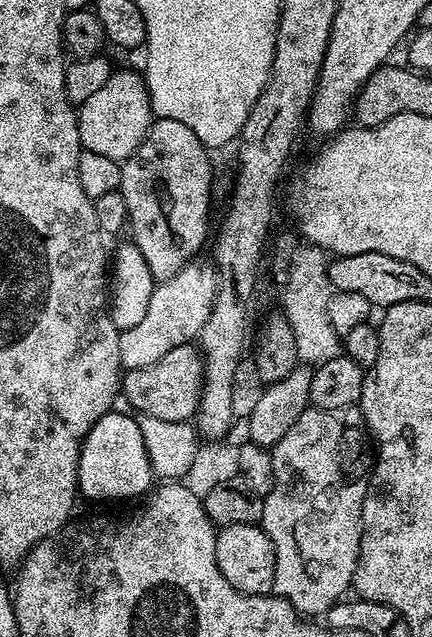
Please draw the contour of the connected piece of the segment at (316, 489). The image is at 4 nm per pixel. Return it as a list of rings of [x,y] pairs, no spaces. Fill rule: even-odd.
[[[309,408],[302,412],[302,416],[298,416],[298,420],[294,420],[290,432],[286,432],[286,436],[282,436],[282,440],[278,440],[278,444],[271,447],[270,450],[272,463],[274,464],[274,484],[270,488],[268,495],[263,498],[264,507],[262,508],[259,525],[263,526],[266,536],[270,536],[270,540],[274,544],[274,552],[276,553],[272,593],[278,598],[284,598],[296,609],[297,614],[301,616],[316,616],[312,614],[327,615],[328,609],[335,602],[341,601],[347,595],[344,593],[347,590],[351,591],[354,586],[356,565],[360,555],[362,528],[364,527],[362,524],[362,508],[364,507],[364,498],[368,495],[368,483],[370,481],[370,442],[362,429],[361,422],[361,415],[352,408],[347,410],[317,410]]]

